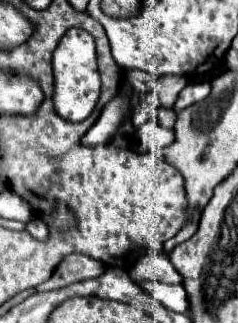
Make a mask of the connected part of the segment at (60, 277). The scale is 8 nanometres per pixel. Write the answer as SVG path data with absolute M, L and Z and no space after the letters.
M80 253L70 254L58 265L50 279L32 289L36 292L60 289L72 284L71 282L96 278L104 271L105 267L101 262Z

